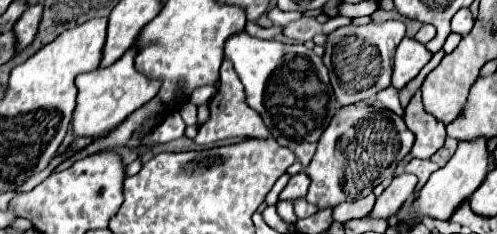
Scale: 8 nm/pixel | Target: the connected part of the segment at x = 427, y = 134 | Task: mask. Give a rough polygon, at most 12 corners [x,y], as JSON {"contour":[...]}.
{"contour":[[420,94],[404,110],[416,142],[404,158],[430,158],[446,138],[444,124],[428,116]]}

